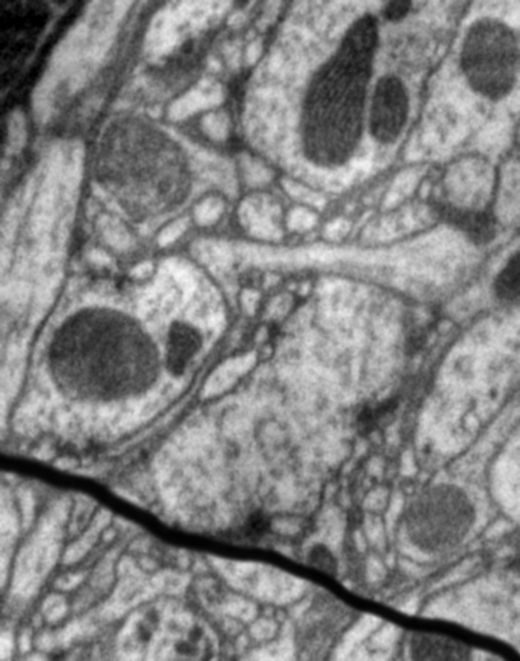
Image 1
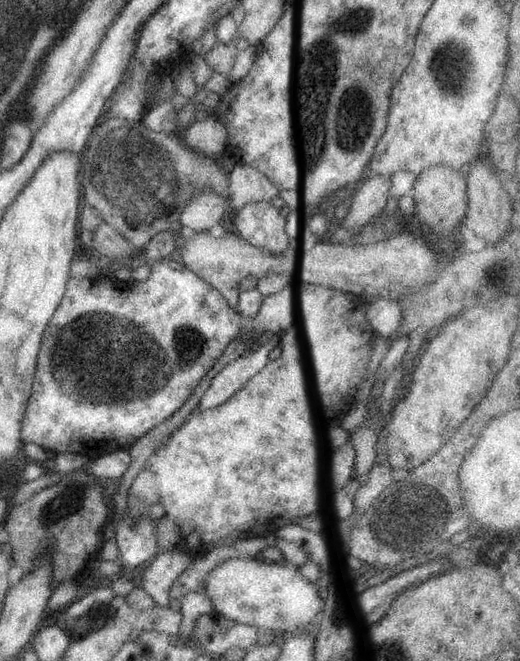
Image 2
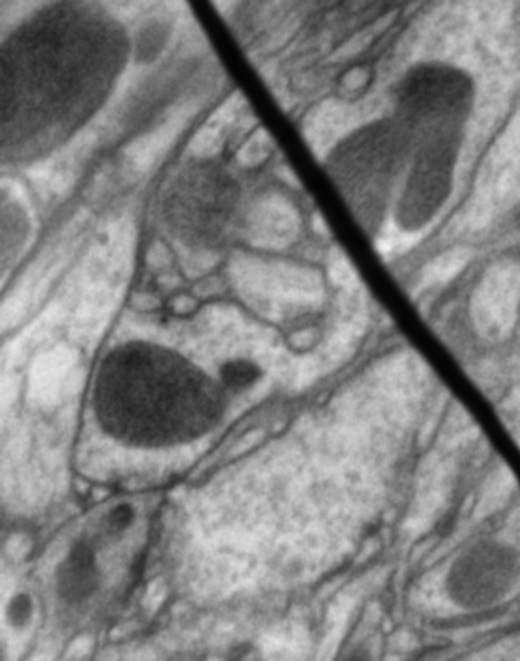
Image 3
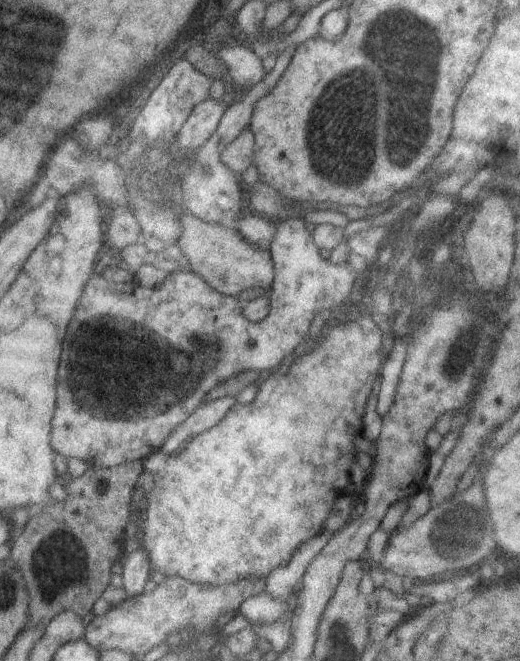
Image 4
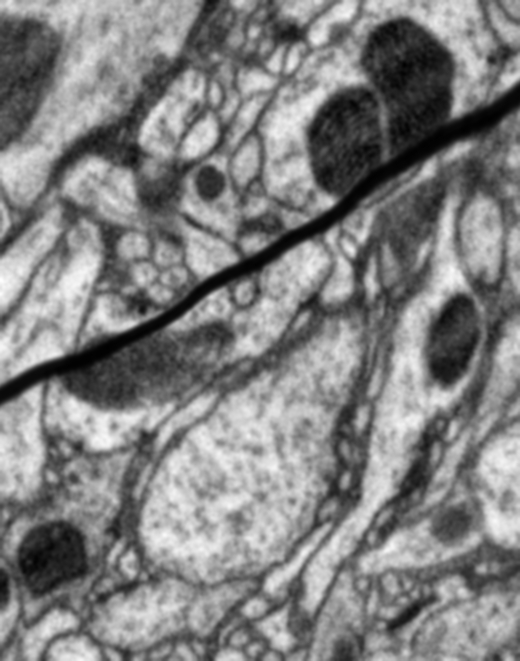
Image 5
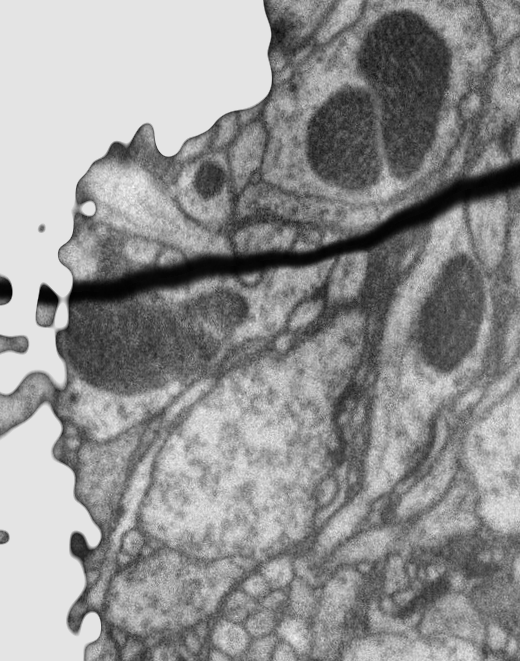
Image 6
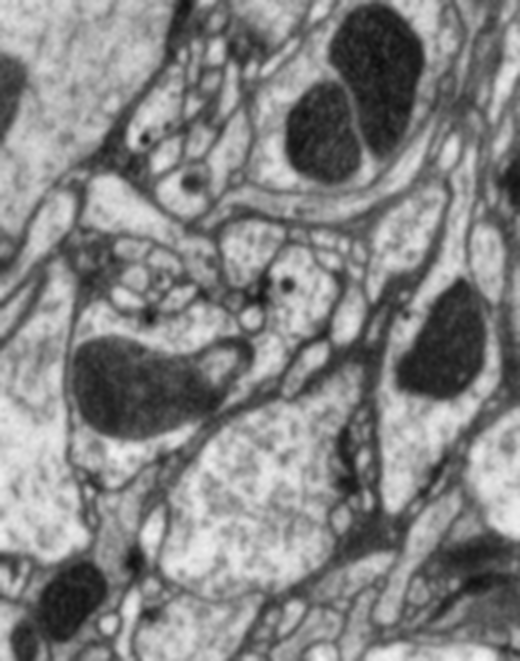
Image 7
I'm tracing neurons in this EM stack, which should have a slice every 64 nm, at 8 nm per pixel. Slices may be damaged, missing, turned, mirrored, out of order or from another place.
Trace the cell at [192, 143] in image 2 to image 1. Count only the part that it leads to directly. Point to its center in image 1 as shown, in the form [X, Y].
[215, 127]

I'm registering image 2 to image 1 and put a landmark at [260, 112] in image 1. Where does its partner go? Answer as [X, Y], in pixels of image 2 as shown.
[254, 121]

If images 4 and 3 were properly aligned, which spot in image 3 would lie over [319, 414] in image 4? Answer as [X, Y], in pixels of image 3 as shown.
[353, 447]

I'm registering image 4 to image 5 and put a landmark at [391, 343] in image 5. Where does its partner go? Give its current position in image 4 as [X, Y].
[398, 357]

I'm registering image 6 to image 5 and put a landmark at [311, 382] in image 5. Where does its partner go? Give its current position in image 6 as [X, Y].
[319, 362]

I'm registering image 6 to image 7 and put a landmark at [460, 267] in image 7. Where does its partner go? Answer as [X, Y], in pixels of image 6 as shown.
[458, 232]

